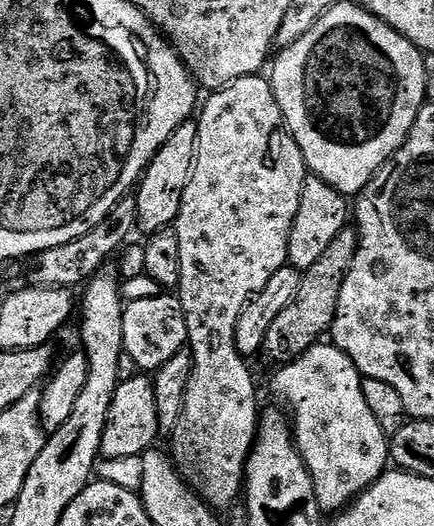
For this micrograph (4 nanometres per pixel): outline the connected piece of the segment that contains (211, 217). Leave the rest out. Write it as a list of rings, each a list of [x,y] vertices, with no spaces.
[[[256,74],[245,78],[237,78],[237,82],[233,82],[227,88],[212,91],[208,96],[211,97],[204,104],[202,101],[201,111],[197,116],[199,149],[195,152],[195,165],[191,167],[191,177],[181,198],[179,217],[173,225],[173,231],[177,234],[177,242],[181,242],[181,278],[179,279],[177,295],[185,310],[187,342],[193,362],[193,370],[189,378],[189,386],[185,390],[185,402],[181,410],[181,418],[175,429],[169,433],[169,440],[171,440],[169,455],[175,461],[175,469],[179,471],[186,484],[202,498],[203,503],[212,510],[220,510],[219,508],[229,507],[238,496],[240,499],[241,493],[244,491],[247,459],[251,457],[251,447],[255,445],[255,434],[261,415],[259,396],[255,393],[255,380],[251,377],[250,366],[247,365],[250,363],[239,353],[235,345],[237,318],[243,313],[244,306],[261,290],[265,290],[269,278],[273,278],[273,274],[277,274],[277,270],[281,270],[287,264],[289,238],[293,230],[293,222],[297,218],[297,206],[301,202],[303,183],[309,173],[297,142],[284,125],[283,111],[277,102],[274,90],[271,88],[270,79],[266,75]]]

